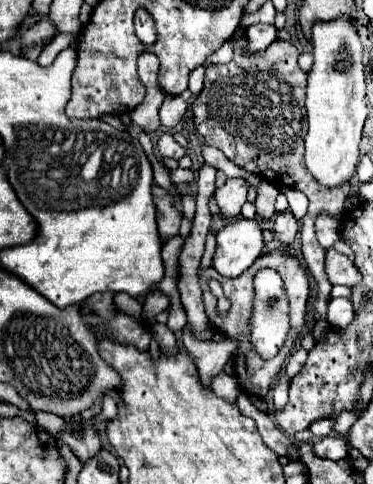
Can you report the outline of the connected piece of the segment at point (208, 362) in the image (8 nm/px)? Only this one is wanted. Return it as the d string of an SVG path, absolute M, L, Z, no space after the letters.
M190 330L182 332L182 340L184 340L188 354L192 356L194 364L196 364L198 378L204 388L210 388L212 378L222 372L224 364L232 358L234 350L238 348L238 346L234 346L234 342L230 342L230 338L216 340L216 342L198 342L190 334Z

